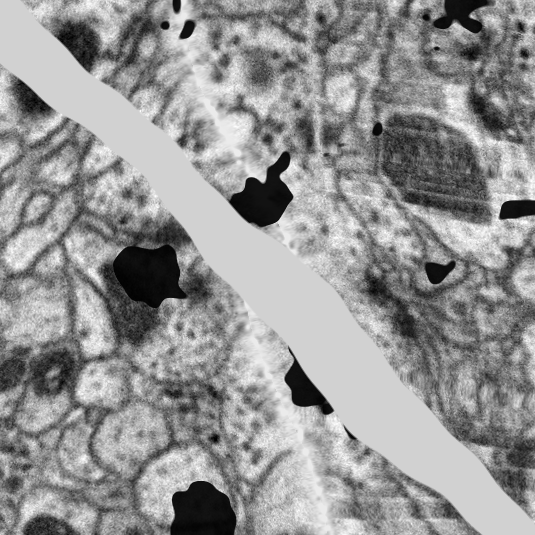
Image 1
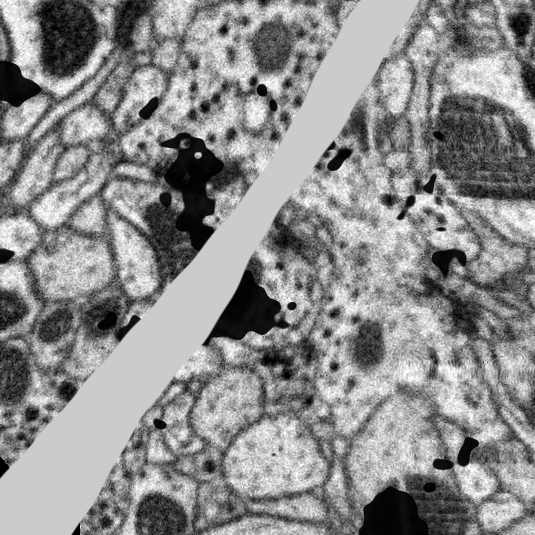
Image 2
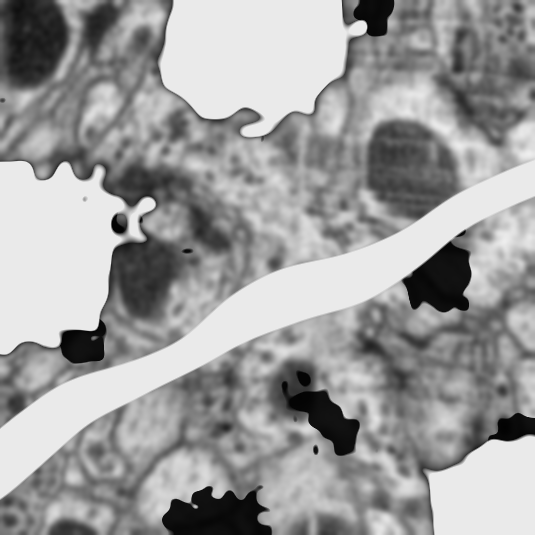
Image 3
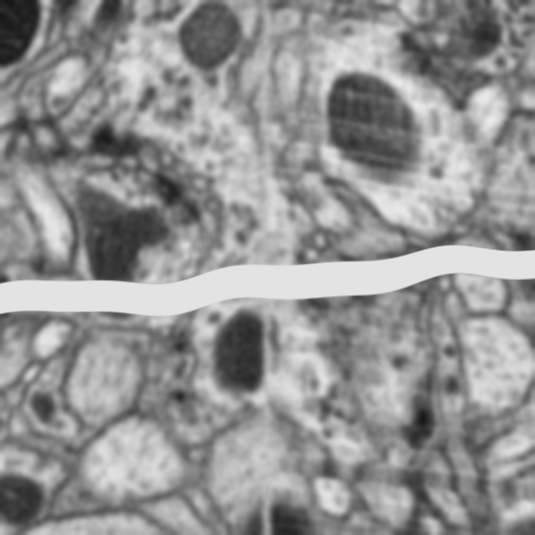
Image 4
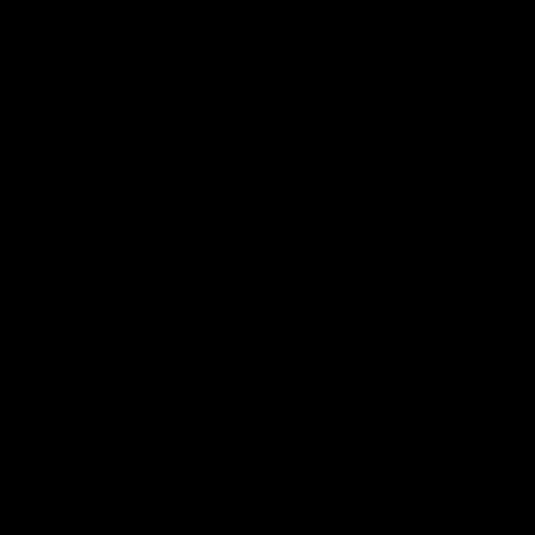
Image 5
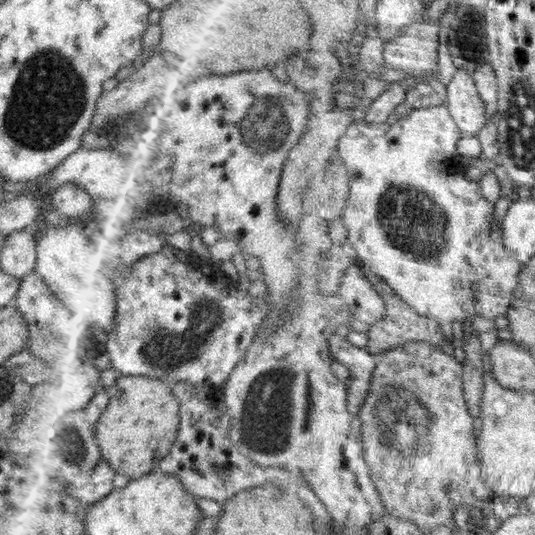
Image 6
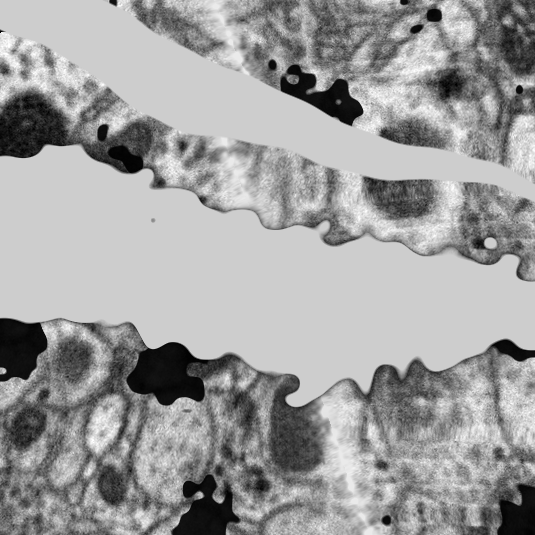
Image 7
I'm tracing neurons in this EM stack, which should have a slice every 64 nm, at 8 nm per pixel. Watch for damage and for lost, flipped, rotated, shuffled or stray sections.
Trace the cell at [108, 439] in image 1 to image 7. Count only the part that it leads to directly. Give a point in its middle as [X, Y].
[177, 443]

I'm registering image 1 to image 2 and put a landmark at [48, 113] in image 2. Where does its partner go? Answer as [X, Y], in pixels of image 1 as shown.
[16, 161]

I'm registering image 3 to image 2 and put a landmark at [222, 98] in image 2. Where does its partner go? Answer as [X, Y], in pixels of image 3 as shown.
[183, 117]

